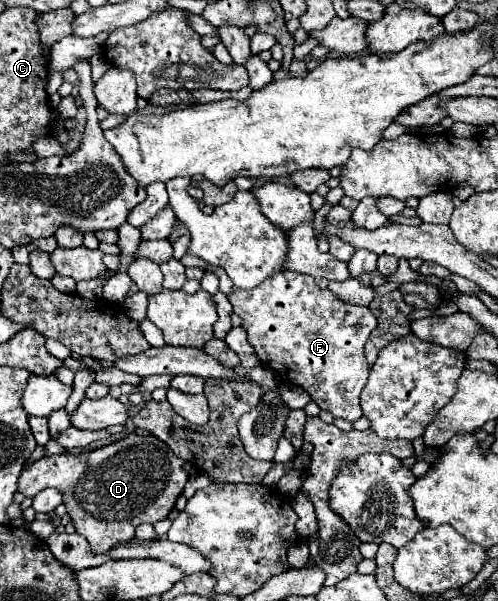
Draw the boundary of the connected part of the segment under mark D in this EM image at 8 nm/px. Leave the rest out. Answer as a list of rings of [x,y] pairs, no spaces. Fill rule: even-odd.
[[[131,433],[125,439],[105,445],[95,451],[87,451],[81,455],[49,455],[35,463],[29,463],[21,477],[19,477],[19,491],[25,497],[35,497],[39,491],[47,487],[55,487],[63,493],[63,503],[67,507],[67,513],[71,515],[71,521],[77,527],[77,533],[83,535],[93,553],[107,553],[119,543],[127,543],[135,537],[135,529],[141,523],[157,523],[165,519],[171,509],[175,507],[177,497],[183,493],[183,487],[187,483],[187,473],[181,469],[183,461],[171,453],[169,447],[165,447],[163,441],[159,441],[153,435],[137,435]]]

